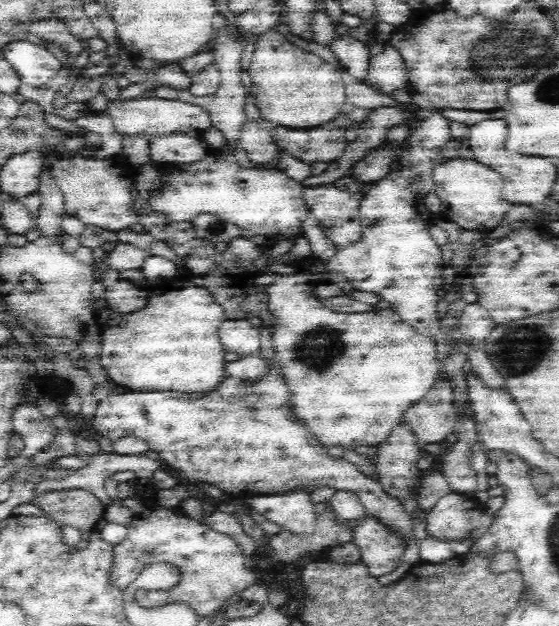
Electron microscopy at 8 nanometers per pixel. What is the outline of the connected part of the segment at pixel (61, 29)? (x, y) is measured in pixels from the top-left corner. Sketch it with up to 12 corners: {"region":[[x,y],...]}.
{"region":[[55,17],[17,24],[17,29],[66,46],[73,57],[85,45]]}

